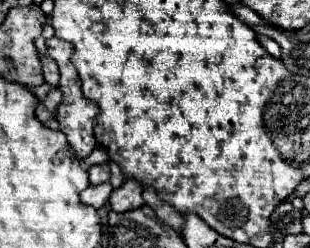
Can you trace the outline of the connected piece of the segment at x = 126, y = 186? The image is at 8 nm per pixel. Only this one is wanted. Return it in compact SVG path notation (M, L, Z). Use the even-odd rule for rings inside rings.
M128 178L118 190L112 190L110 194L110 204L114 212L128 212L144 204L142 200L142 184L134 178Z

